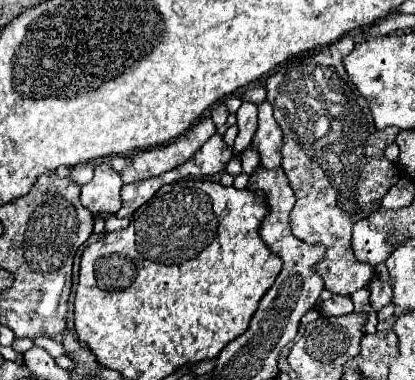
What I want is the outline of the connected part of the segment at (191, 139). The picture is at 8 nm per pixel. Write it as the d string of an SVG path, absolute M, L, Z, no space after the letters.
M204 117L172 143L156 149L146 149L128 157L128 165L120 171L120 177L124 183L134 183L138 179L162 175L188 161L214 133L216 125L210 117Z

